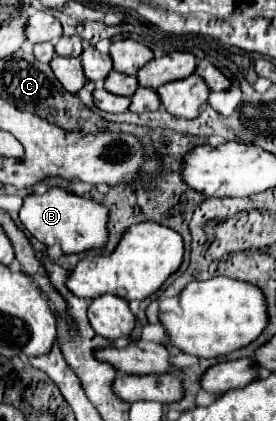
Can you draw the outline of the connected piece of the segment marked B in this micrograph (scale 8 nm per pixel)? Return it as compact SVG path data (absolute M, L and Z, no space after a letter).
M51 187L43 195L27 195L19 211L23 227L45 247L59 245L65 255L77 255L93 249L103 249L109 239L109 209L93 199L79 197L61 187Z

